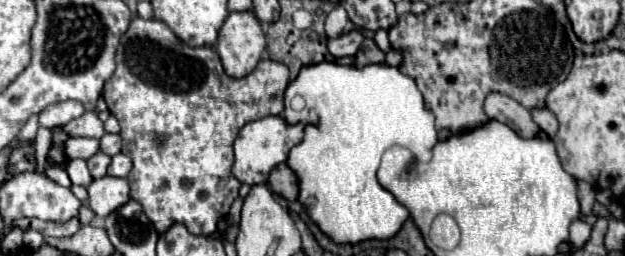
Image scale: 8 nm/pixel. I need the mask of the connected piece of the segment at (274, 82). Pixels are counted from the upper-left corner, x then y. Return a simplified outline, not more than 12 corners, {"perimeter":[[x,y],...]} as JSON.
{"perimeter":[[131,20],[103,98],[157,232],[211,236],[289,70]]}

